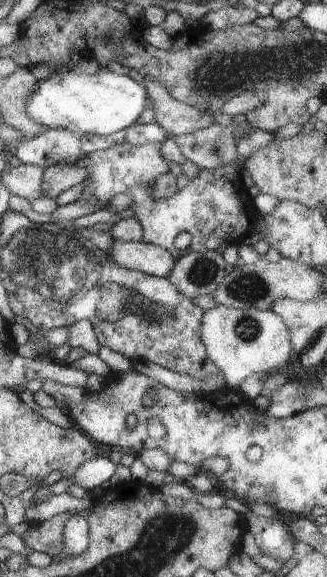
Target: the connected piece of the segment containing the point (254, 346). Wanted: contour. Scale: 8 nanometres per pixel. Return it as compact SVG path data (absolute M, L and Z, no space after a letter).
M217 304L202 312L199 337L209 361L224 376L225 387L237 390L239 383L251 373L268 374L288 364L289 331L278 315L269 310L228 308Z

